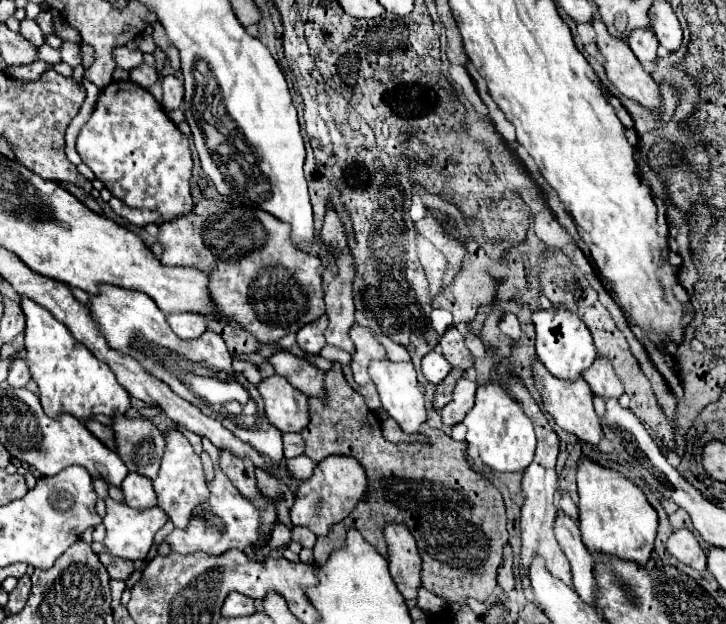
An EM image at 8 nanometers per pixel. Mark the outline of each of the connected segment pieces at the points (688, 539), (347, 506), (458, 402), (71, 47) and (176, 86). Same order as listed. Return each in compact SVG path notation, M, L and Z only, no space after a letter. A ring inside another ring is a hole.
M676 530L666 544L668 552L694 570L706 570L706 552L690 530Z
M330 456L322 460L316 468L314 474L304 480L296 492L296 500L290 508L290 518L294 526L306 526L310 528L316 536L326 536L330 528L350 516L350 512L356 508L358 502L366 500L366 472L360 468L360 464L348 456Z
M462 376L456 382L452 400L448 402L448 406L444 406L440 410L442 422L446 426L454 426L454 424L458 424L458 422L464 420L464 416L468 414L468 410L474 404L474 392L476 392L476 382L472 382L468 376Z
M64 42L62 48L60 48L60 54L62 54L62 60L66 64L70 64L72 68L80 66L82 64L82 54L80 54L80 44L74 44L74 42Z
M164 76L160 82L162 82L162 88L164 88L164 106L168 110L180 108L182 106L182 98L184 98L182 82L176 76Z

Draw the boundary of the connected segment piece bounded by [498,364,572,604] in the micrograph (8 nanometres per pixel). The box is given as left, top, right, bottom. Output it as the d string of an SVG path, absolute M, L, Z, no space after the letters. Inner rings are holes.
M504 364L498 366L498 372L508 380L508 388L512 392L512 396L520 402L522 410L526 412L526 416L532 420L534 430L536 430L536 438L538 438L538 446L536 446L536 454L532 464L526 468L524 478L522 478L522 490L526 494L526 502L522 506L522 516L520 516L520 528L522 528L522 554L520 554L520 576L522 576L522 588L524 594L530 602L536 604L530 580L528 580L528 568L532 564L534 556L542 556L546 562L546 568L560 578L564 584L572 586L572 574L570 574L570 564L564 556L564 552L560 550L556 536L554 536L554 520L556 520L556 488L558 488L558 478L556 478L556 456L558 456L558 444L560 438L556 436L556 432L550 428L542 408L534 402L534 398L528 394L528 390L524 388L524 384L516 378L512 378L508 374L508 368Z

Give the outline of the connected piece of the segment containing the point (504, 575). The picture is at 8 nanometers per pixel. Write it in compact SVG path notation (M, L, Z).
M510 544L504 546L504 560L498 568L498 586L504 592L510 592L514 588L514 572L512 572L512 548Z

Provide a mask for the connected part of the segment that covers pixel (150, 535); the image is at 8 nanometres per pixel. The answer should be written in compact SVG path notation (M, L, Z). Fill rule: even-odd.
M112 498L106 500L106 516L104 516L104 526L106 526L106 538L104 546L106 552L118 558L126 560L140 560L148 556L148 550L154 542L154 534L168 522L168 516L162 512L162 508L148 508L148 510L132 510L124 502L116 502Z

